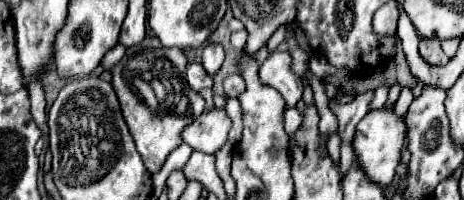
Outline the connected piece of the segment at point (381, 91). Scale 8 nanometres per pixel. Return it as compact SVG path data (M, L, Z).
M382 82L382 84L376 88L376 92L374 92L374 100L372 100L370 108L380 108L380 106L386 104L386 100L388 100L388 88L390 88L388 82Z

